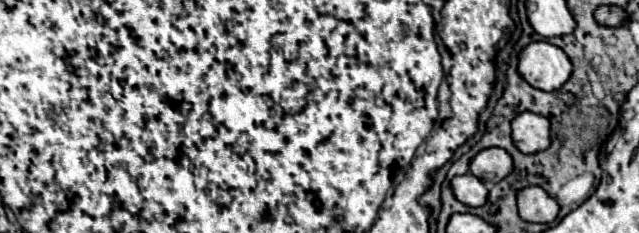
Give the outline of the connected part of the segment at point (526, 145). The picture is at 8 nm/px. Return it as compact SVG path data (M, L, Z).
M522 112L512 120L512 140L524 154L546 150L550 146L548 118L534 112Z

